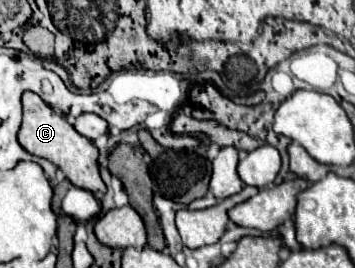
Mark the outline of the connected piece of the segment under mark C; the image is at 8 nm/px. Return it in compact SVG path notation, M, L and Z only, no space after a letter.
M25 91L23 93L23 123L19 129L19 143L25 151L29 151L31 155L37 157L45 157L51 163L55 163L65 177L81 189L87 189L91 193L105 193L105 183L99 175L99 167L97 167L97 149L93 147L93 143L89 139L85 139L83 135L79 135L73 125L69 125L67 121L63 121L61 115L57 115L37 93L33 91Z

